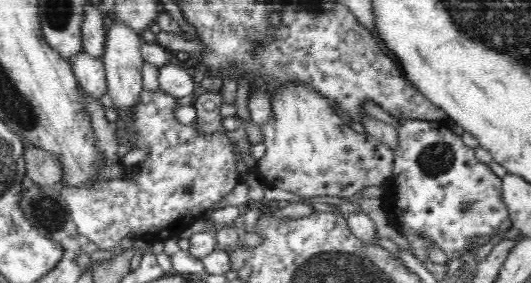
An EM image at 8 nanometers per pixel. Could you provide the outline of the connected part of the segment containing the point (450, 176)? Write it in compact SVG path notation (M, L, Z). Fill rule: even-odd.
M398 118L398 124L400 128L397 128L398 132L398 146L394 151L393 166L391 169L390 177L383 183L382 187L384 188L384 196L381 196L382 206L387 214L387 220L389 221L390 226L395 227L399 233L408 240L408 244L412 247L412 253L419 260L432 260L432 250L428 250L428 246L435 244L439 251L441 251L444 257L454 260L454 258L460 258L460 254L464 250L468 250L468 254L474 254L476 256L476 250L470 252L470 242L478 236L486 236L486 234L494 235L499 232L500 224L502 220L506 220L509 217L509 208L506 207L505 200L502 198L503 195L503 181L492 172L490 166L484 162L478 162L476 159L475 150L468 148L462 142L461 136L454 134L452 130L447 128L442 128L438 122L430 122L430 120L421 120L416 122L416 120L408 120L407 118Z

